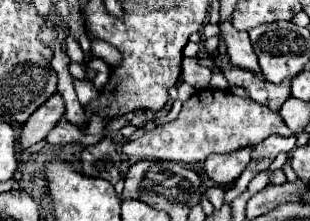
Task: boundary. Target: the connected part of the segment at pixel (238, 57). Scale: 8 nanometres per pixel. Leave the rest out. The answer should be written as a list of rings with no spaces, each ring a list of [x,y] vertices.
[[[231,20],[221,22],[219,28],[221,28],[221,38],[227,46],[227,54],[231,58],[231,64],[237,66],[237,68],[255,72],[255,74],[261,72],[259,62],[257,62],[257,54],[255,54],[251,42],[249,42],[249,34],[241,32],[241,30],[235,30],[231,26]]]

